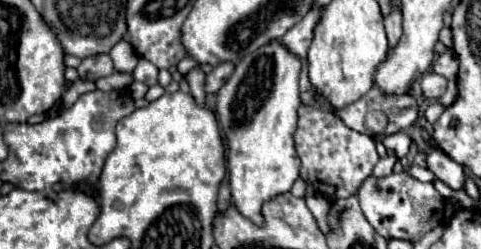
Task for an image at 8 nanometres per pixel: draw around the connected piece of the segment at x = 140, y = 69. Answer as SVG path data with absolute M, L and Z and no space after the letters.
M140 59L138 67L136 67L136 81L146 83L148 87L156 85L158 83L158 67L146 59Z

